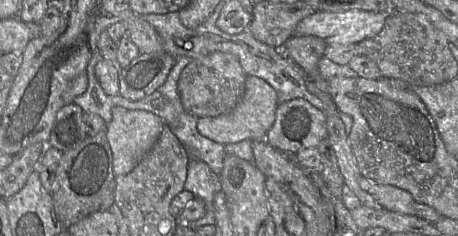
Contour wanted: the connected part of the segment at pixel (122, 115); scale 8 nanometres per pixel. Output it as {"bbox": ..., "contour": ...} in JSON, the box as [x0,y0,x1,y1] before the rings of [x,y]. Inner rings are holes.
{"bbox":[106,106,164,176],"contour":[[[121,106],[112,109],[112,119],[106,125],[107,140],[113,155],[116,176],[131,172],[156,143],[164,122],[155,114],[144,110],[129,110]]]}

